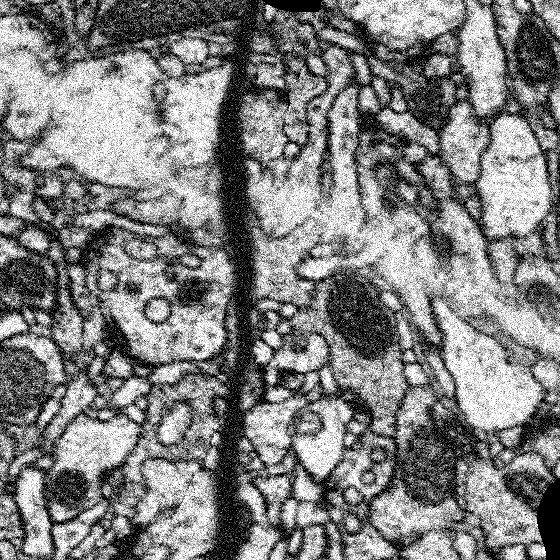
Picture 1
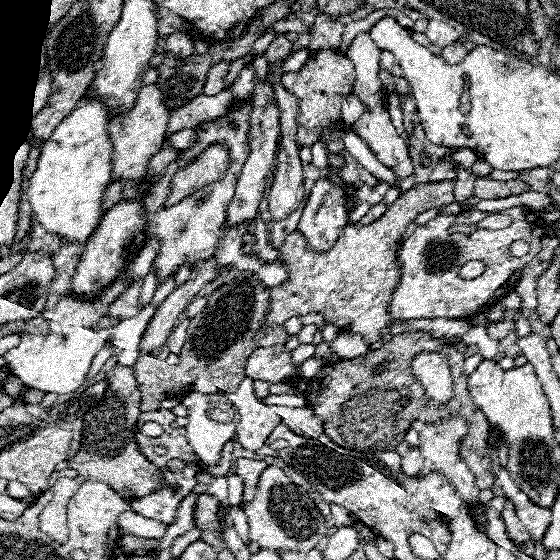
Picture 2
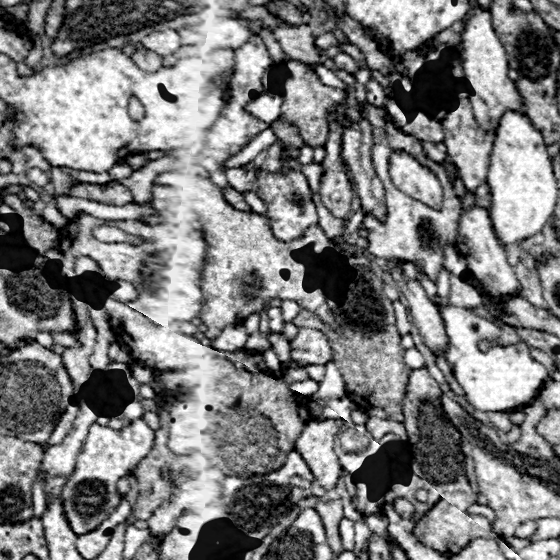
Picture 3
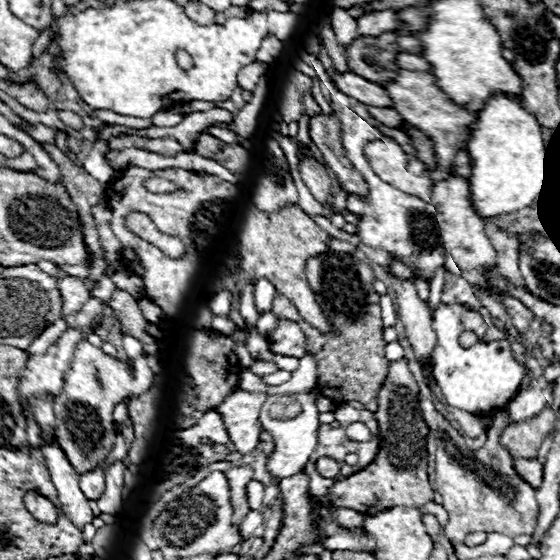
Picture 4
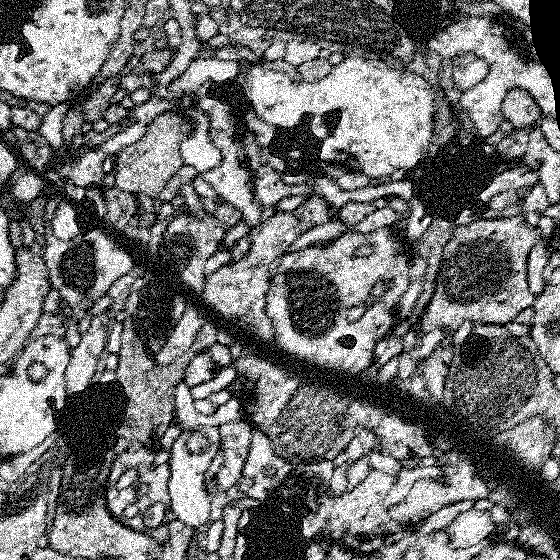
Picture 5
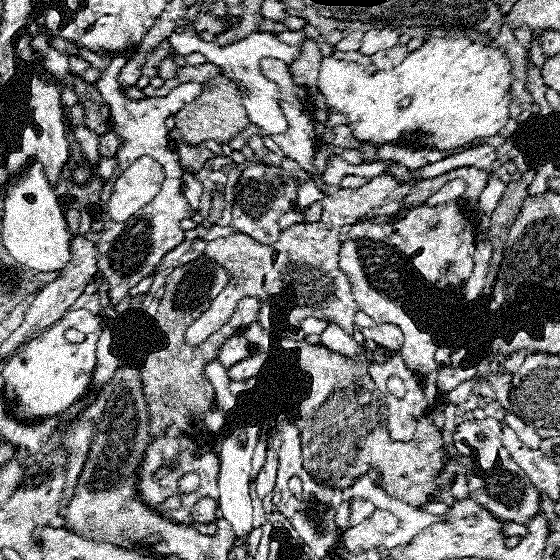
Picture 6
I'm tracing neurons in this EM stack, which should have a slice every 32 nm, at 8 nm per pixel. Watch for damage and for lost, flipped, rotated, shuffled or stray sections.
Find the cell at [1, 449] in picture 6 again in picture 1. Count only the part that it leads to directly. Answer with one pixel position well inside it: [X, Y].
[554, 441]

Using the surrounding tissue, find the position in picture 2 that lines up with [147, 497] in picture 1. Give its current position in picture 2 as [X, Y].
[464, 463]

